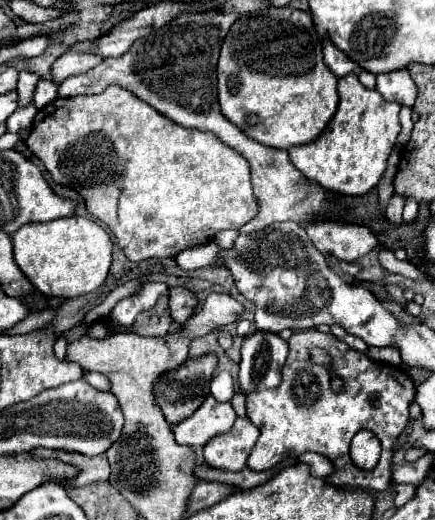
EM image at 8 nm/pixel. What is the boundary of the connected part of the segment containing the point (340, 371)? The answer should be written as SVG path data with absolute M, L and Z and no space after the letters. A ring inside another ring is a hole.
M316 330L294 332L288 340L290 352L282 368L282 384L274 390L250 394L246 398L248 418L260 428L260 438L248 458L252 470L268 470L280 460L298 456L302 452L318 452L330 458L336 472L326 480L334 486L366 486L372 490L384 490L390 482L392 446L400 432L408 424L408 406L416 396L416 386L406 372L398 366L386 366L370 362L362 352L352 350L346 342L334 334L320 334ZM312 348L322 348L332 358L332 368L314 364L310 358ZM336 374L344 380L342 392L330 390L330 376ZM378 394L380 404L372 408L368 396ZM358 430L370 430L382 444L380 462L372 470L362 470L352 462L348 446Z

